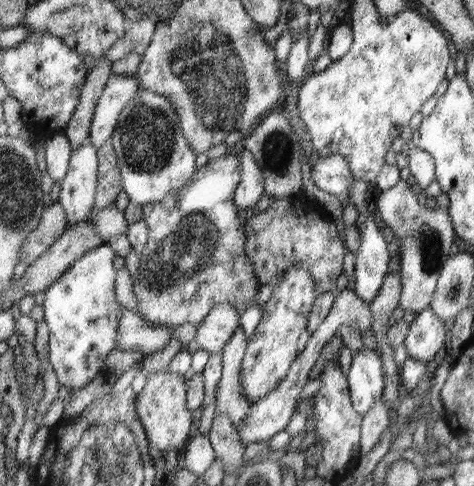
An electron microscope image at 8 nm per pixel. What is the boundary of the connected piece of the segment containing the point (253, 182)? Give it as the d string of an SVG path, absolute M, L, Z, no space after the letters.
M245 147L239 152L239 159L242 160L241 183L234 194L234 203L243 214L247 214L257 211L256 204L266 193L265 178L254 154Z

